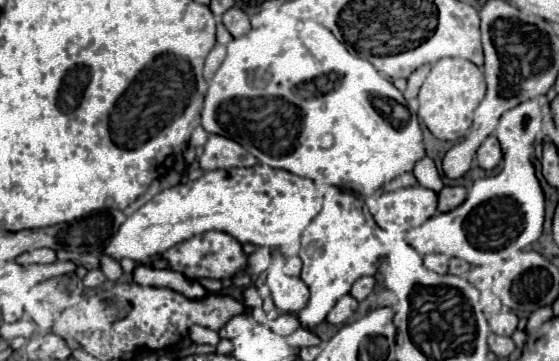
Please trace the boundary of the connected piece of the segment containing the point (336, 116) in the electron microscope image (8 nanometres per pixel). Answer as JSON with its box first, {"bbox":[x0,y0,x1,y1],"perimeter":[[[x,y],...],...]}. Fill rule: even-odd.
{"bbox":[202,20,426,196],"perimeter":[[[286,20],[280,24],[250,30],[242,38],[236,38],[228,44],[226,60],[222,62],[222,66],[218,68],[218,72],[214,74],[214,78],[208,86],[208,94],[206,94],[204,108],[202,108],[202,128],[210,134],[222,134],[222,136],[236,138],[236,142],[244,144],[244,148],[248,148],[248,152],[252,152],[262,164],[308,178],[314,184],[330,184],[330,186],[338,186],[340,190],[348,190],[348,192],[354,192],[360,196],[370,196],[376,190],[380,190],[386,182],[400,176],[402,172],[412,172],[416,162],[426,156],[422,128],[420,128],[416,114],[410,114],[408,118],[398,118],[396,116],[398,106],[406,106],[402,92],[390,80],[386,80],[382,74],[378,74],[378,70],[368,60],[352,56],[346,50],[346,46],[334,38],[334,34],[328,28],[320,26],[314,20]]]}

